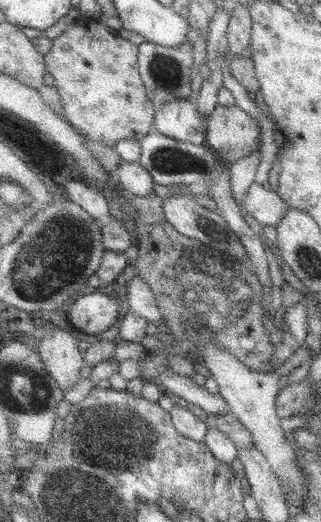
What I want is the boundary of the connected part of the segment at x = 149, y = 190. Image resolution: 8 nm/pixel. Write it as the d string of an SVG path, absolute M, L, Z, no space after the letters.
M124 161L114 174L119 176L119 182L131 196L150 196L156 188L152 175L139 163Z

